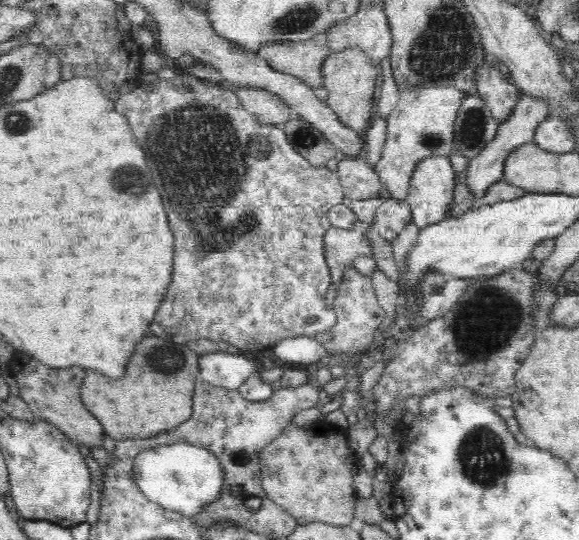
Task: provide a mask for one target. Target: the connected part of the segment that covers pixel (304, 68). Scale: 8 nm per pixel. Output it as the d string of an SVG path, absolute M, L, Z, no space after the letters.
M323 32L312 36L309 40L297 43L291 41L271 41L265 43L257 53L277 72L296 76L312 89L316 89L317 87L323 87L321 68L323 60L332 53L332 50L329 48L326 33Z

